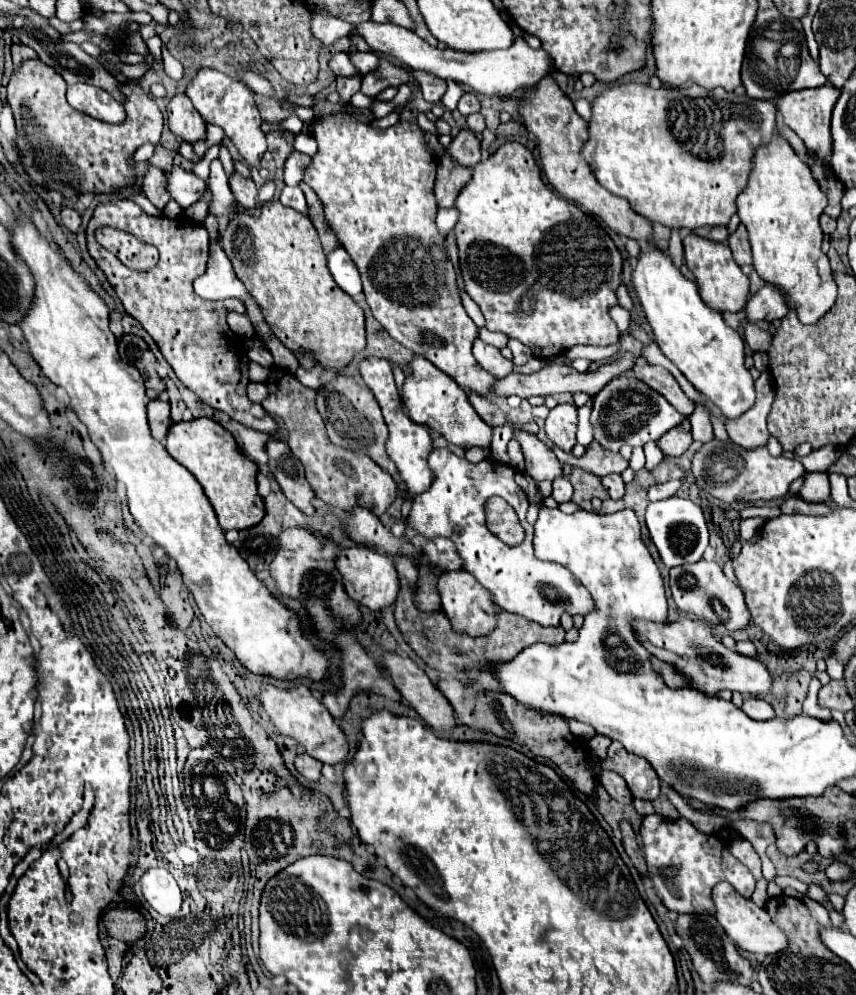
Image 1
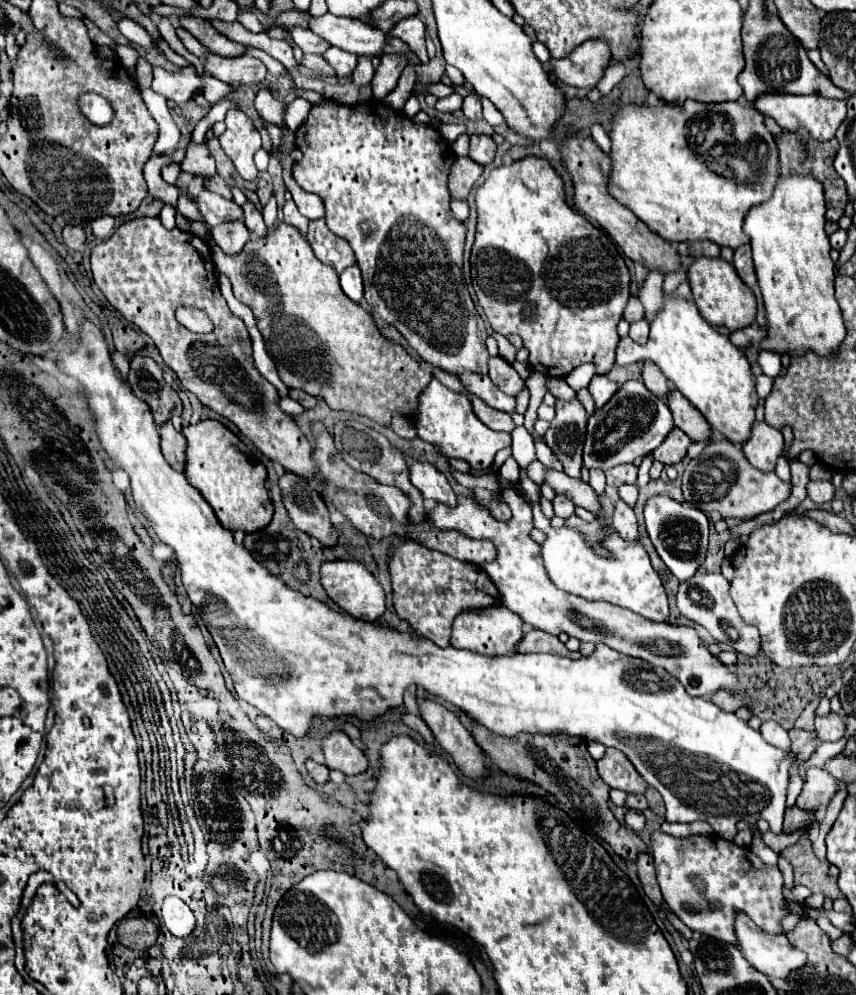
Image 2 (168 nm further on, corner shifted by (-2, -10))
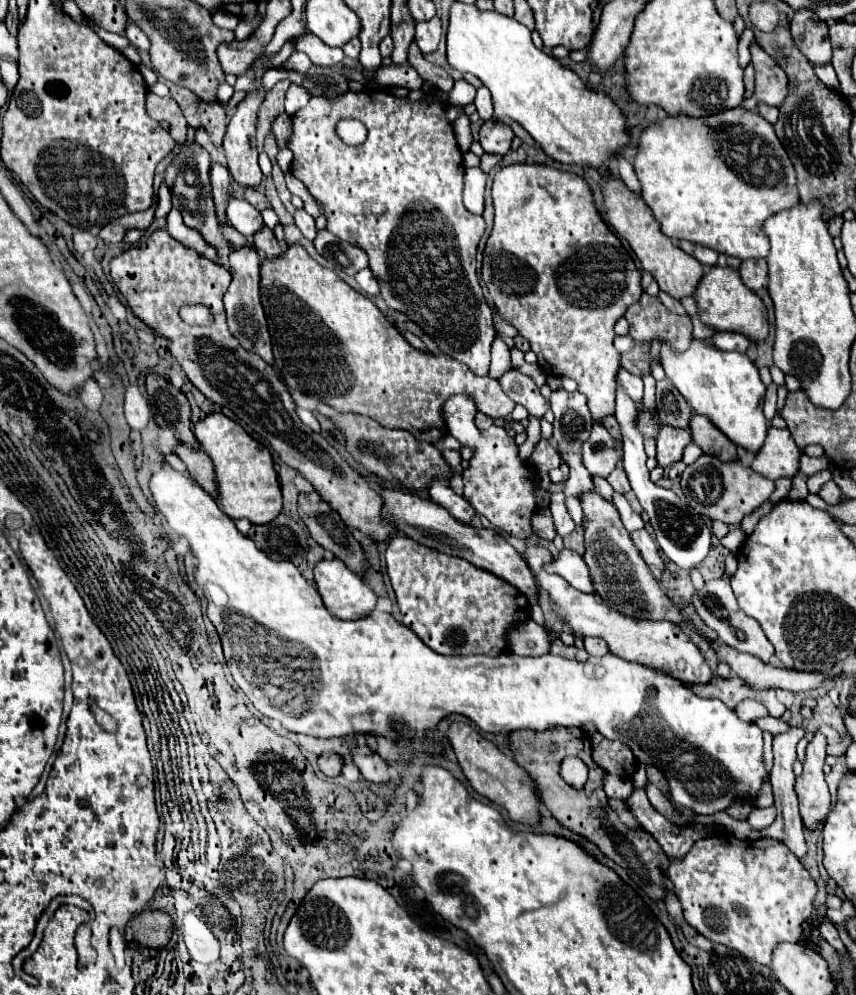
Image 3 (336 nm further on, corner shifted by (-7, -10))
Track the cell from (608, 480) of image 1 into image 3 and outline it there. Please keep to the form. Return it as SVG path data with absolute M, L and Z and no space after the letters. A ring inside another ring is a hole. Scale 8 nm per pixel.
M633 530L633 532L631 532L631 540L633 540L633 544L637 546L637 550L641 552L643 560L645 560L651 568L655 568L657 572L661 572L661 570L663 570L663 562L661 562L661 558L659 558L657 544L655 544L653 538L649 536L649 532L647 532L647 530Z

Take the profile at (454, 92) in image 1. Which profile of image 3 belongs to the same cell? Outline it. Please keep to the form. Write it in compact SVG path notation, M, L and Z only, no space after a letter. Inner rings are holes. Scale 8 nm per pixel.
M431 18L427 22L417 22L415 26L415 42L423 54L431 54L437 50L441 38L441 22L439 18Z

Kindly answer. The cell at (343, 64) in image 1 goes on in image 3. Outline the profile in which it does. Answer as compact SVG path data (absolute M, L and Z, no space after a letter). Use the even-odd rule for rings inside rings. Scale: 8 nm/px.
M293 52L283 66L285 66L287 70L295 70L295 72L305 74L305 72L311 68L311 64L313 64L313 62L309 60L309 56L305 56L303 52Z

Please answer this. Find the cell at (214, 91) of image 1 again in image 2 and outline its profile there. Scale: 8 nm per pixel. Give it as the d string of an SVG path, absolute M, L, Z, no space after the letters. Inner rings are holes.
M228 110L226 132L218 140L226 156L234 162L238 174L244 180L254 180L258 176L254 154L260 150L260 134L252 120L242 110Z

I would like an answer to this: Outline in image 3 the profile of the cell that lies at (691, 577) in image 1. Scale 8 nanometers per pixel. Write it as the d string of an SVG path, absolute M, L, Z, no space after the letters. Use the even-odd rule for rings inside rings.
M719 578L719 580L709 580L705 582L705 586L693 594L691 598L691 604L695 606L697 614L701 616L701 620L717 632L719 640L739 652L747 652L747 654L753 654L757 656L759 660L763 662L769 662L769 658L773 656L773 646L771 642L765 638L761 626L751 618L751 616L745 616L745 612L741 612L741 608L737 606L737 600L733 596L733 590L729 586L729 580L727 578Z

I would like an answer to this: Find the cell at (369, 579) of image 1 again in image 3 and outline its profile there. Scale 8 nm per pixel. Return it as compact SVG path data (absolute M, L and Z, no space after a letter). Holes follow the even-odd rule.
M337 558L321 560L315 566L315 584L333 616L359 620L375 610L377 594Z

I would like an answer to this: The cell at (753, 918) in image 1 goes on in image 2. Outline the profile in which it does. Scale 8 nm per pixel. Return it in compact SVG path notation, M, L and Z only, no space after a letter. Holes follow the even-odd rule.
M746 914L736 916L736 936L740 940L740 950L744 958L770 978L788 978L792 970L806 964L802 950L794 948L784 934L772 936L760 930Z

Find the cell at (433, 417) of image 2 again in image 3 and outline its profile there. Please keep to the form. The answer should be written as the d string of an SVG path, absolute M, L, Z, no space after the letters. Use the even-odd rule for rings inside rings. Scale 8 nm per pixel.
M465 394L449 396L443 404L447 434L457 438L461 446L469 446L473 450L469 468L467 472L463 472L463 484L465 484L463 496L493 526L517 538L525 538L531 532L531 514L537 508L531 492L533 470L525 468L525 464L517 458L517 446L505 428L491 426L489 430L479 430L475 426L475 414L477 414L475 402Z

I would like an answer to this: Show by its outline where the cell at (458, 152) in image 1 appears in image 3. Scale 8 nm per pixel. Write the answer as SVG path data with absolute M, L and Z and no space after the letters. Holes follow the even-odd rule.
M487 120L479 130L479 142L487 154L505 156L507 150L511 148L511 140L513 140L513 132L499 122Z

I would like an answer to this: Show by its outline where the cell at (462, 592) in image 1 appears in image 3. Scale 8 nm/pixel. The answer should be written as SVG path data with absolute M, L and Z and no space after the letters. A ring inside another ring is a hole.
M523 620L509 628L507 650L517 656L541 656L549 652L549 636L535 620Z

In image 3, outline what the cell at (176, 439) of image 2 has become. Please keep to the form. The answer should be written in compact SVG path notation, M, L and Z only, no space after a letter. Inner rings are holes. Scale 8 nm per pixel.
M181 442L175 446L175 454L185 462L187 472L191 474L191 478L203 490L207 490L213 498L217 498L215 474L213 474L213 462L211 462L211 458L205 452L201 452L199 448L191 448L191 446L185 446Z

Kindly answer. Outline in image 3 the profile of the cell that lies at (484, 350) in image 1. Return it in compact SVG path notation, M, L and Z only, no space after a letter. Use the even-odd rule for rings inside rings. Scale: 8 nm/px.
M515 368L507 370L499 378L499 384L501 384L503 392L509 394L515 404L525 406L531 416L543 416L549 410L549 402L539 394L537 384L529 376L521 374L519 370L515 370Z

